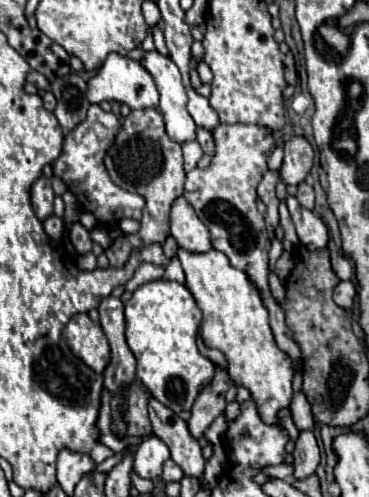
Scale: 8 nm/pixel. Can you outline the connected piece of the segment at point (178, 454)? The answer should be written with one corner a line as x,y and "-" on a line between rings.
149,398
147,408
153,434
167,444
173,462
179,464
187,476
201,478
205,460
201,456
199,442
191,438
191,432
187,430
187,422
181,420
173,410
167,410
167,406
163,406
155,398

